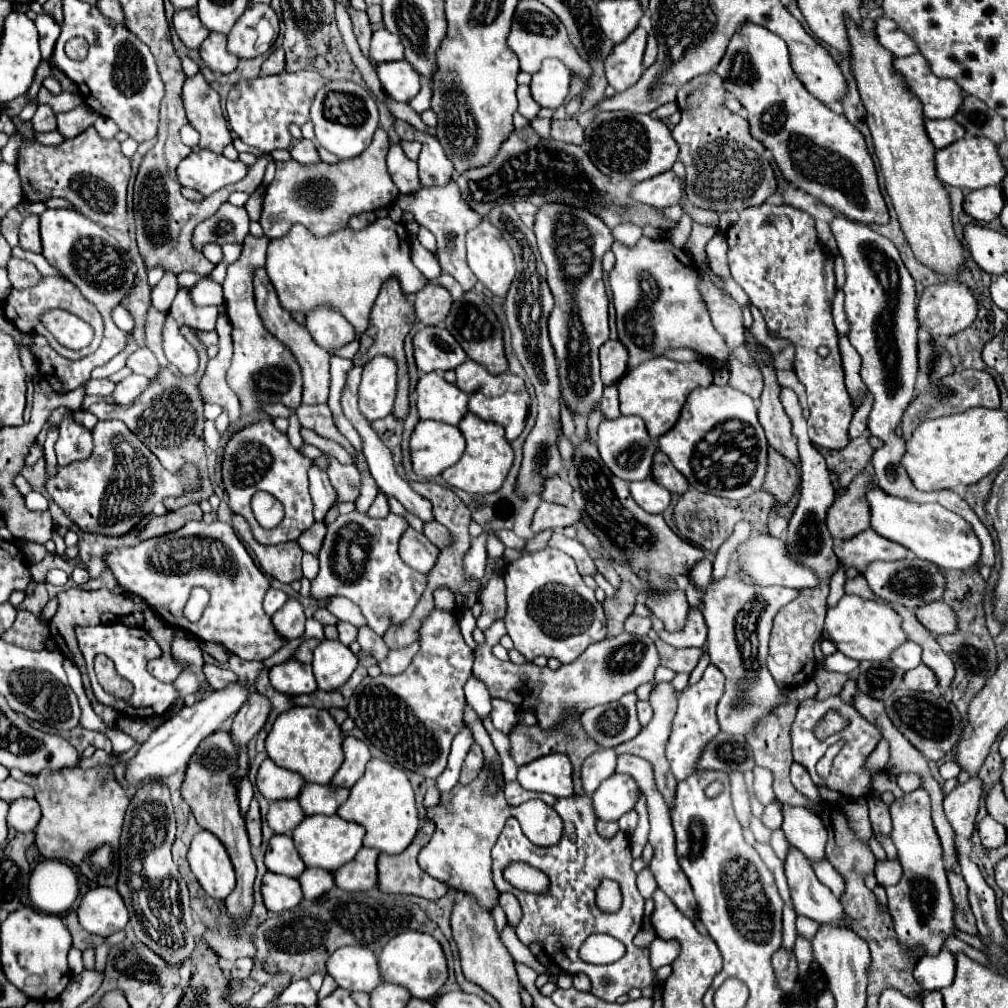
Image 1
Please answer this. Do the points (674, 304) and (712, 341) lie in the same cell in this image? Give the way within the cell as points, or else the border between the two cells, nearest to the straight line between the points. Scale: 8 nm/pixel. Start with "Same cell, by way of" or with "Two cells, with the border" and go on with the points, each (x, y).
Same cell, by way of (688, 329)

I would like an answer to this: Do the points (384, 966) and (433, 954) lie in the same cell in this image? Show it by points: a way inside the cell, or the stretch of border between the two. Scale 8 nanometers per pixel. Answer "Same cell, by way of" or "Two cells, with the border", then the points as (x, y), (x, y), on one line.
Same cell, by way of (426, 959)

